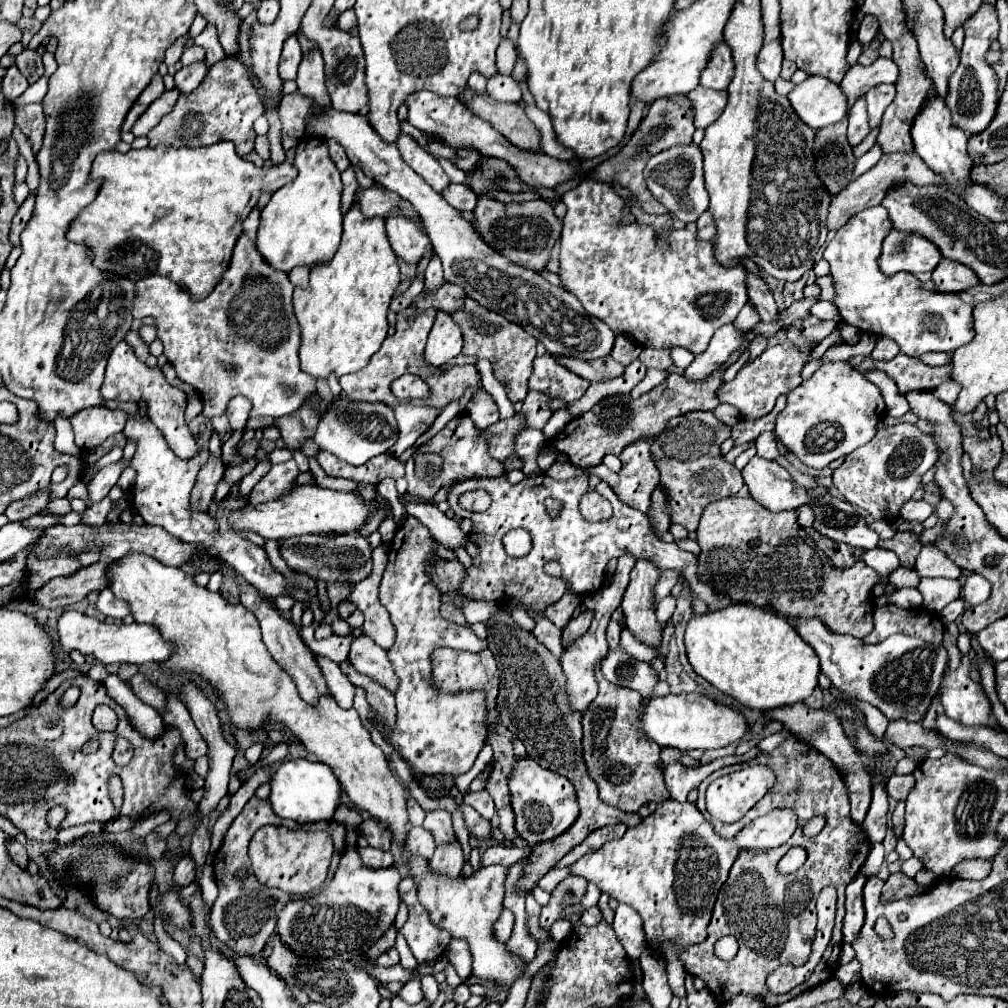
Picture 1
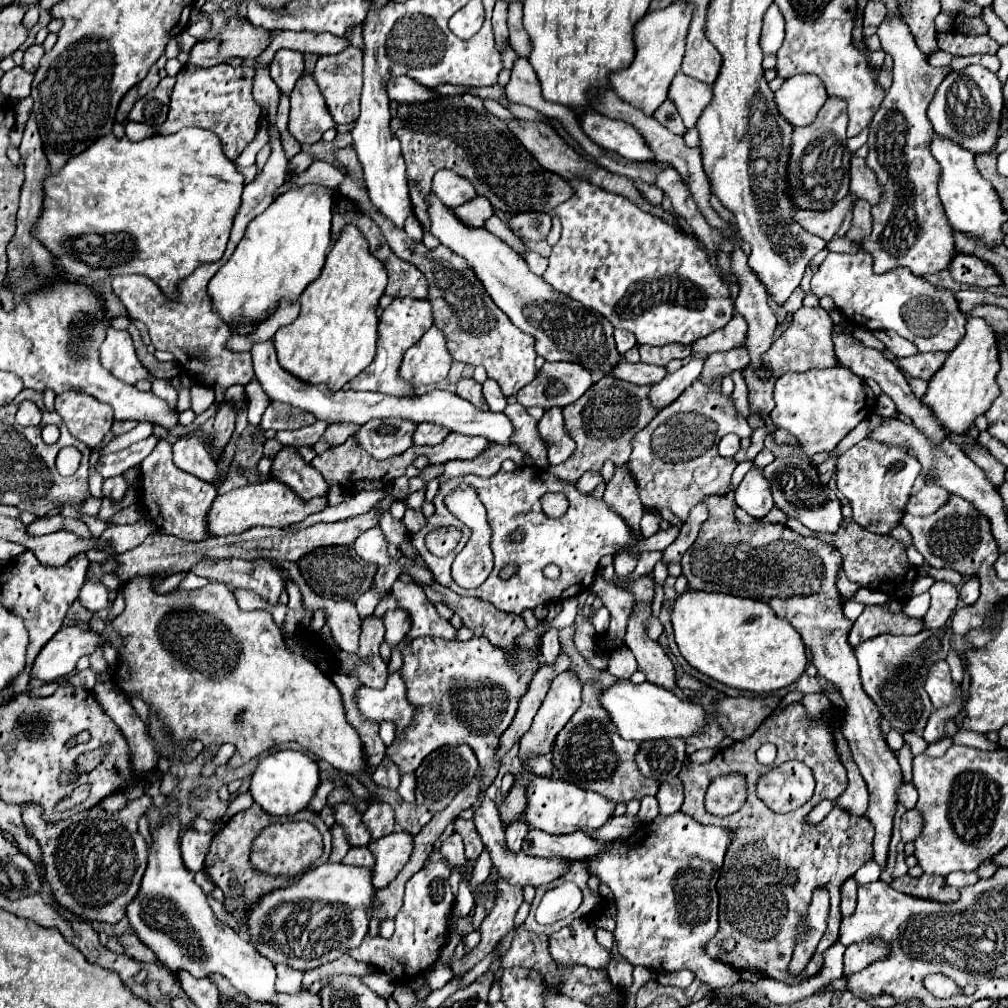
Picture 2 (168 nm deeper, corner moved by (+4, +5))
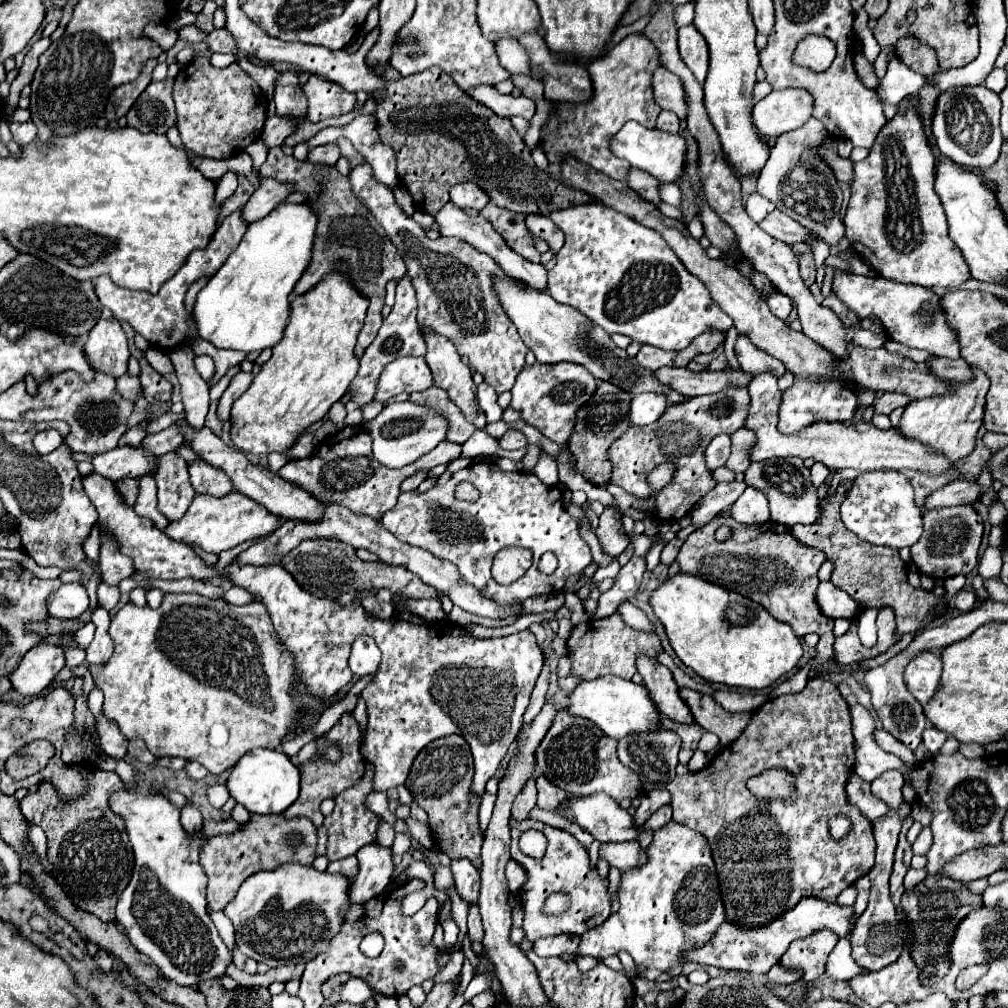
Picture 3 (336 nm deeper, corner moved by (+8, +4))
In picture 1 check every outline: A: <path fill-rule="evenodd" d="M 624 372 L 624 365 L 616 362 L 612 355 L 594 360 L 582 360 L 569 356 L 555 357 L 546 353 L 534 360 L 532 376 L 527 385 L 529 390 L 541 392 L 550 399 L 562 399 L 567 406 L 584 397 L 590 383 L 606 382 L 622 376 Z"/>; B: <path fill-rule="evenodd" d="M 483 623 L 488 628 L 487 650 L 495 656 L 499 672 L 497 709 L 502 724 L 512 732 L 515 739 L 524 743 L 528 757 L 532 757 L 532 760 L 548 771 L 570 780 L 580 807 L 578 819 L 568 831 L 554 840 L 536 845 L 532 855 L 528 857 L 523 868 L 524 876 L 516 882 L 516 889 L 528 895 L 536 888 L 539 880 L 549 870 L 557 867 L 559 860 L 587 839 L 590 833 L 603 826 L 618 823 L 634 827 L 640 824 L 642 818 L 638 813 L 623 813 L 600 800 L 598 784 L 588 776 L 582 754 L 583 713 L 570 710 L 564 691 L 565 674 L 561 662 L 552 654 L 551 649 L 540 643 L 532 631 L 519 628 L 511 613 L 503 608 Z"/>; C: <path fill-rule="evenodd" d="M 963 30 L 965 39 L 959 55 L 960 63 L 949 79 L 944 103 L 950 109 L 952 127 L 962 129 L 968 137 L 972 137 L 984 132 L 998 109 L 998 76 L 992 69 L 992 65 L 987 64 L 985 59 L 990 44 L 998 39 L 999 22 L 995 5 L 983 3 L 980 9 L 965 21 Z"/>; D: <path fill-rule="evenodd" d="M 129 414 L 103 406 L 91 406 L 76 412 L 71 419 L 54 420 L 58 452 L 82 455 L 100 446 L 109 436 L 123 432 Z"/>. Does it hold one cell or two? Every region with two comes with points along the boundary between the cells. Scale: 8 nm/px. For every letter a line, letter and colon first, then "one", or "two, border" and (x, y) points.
A: two, border (557, 357), (564, 366), (590, 382)
B: one
C: one
D: two, border (69, 419), (74, 444), (83, 452)

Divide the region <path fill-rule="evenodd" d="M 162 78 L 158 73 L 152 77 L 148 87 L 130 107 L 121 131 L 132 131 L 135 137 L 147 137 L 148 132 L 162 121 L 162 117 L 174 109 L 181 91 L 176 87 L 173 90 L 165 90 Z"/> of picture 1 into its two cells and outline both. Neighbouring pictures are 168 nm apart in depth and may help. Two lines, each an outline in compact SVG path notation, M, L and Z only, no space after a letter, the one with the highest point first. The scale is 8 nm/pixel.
M158 73L152 77L148 87L142 91L142 94L138 96L136 102L130 107L128 114L126 114L126 118L122 123L121 131L130 132L138 117L146 111L146 108L148 108L154 100L157 100L164 93L165 87L162 78L163 76Z
M176 87L173 90L165 90L164 93L157 100L154 100L154 102L146 108L146 111L138 117L136 123L132 126L132 134L134 134L135 137L147 137L148 132L162 121L162 117L174 109L179 94L181 94L181 91L178 91Z

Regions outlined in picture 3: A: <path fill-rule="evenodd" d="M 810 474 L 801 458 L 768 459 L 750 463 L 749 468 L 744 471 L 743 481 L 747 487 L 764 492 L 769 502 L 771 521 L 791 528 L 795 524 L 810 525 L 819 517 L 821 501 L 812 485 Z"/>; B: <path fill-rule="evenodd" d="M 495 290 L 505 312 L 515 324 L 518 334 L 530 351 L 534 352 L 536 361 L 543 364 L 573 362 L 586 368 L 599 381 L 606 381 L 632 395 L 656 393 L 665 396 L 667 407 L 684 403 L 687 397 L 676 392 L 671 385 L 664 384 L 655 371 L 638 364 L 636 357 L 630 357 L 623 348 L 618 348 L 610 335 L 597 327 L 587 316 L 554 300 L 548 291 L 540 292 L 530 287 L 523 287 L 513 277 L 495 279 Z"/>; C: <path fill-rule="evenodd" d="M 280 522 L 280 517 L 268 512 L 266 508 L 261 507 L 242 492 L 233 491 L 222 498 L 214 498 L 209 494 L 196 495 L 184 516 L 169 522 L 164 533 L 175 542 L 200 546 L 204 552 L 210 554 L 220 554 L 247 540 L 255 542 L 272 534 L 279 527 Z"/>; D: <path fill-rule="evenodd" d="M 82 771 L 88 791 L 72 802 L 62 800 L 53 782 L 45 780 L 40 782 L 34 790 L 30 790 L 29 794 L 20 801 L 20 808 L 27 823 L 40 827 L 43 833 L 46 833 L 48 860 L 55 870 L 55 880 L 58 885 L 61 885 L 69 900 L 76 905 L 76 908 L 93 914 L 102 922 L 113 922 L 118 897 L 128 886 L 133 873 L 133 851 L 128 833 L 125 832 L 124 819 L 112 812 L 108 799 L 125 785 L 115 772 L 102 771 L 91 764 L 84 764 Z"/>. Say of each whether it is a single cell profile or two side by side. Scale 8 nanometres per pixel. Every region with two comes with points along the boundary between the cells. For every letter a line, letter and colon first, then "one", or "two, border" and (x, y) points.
A: one
B: one
C: one
D: one

